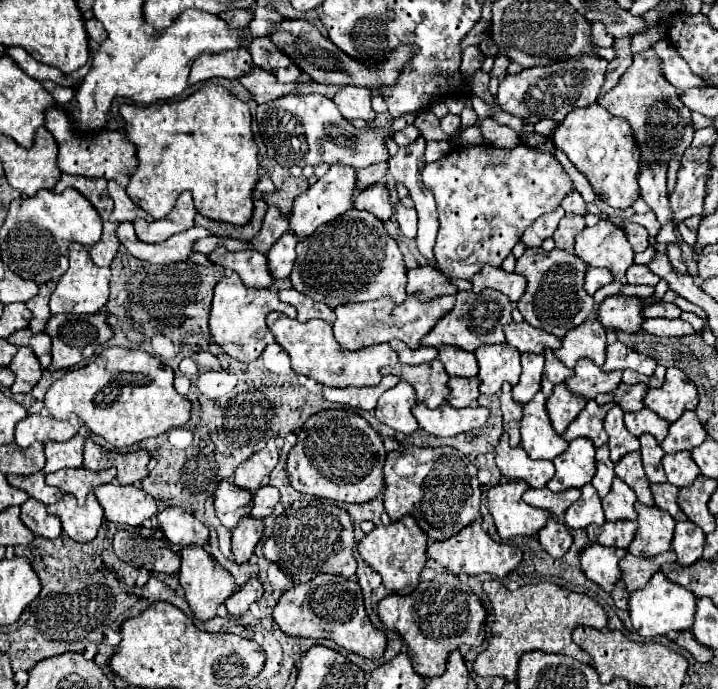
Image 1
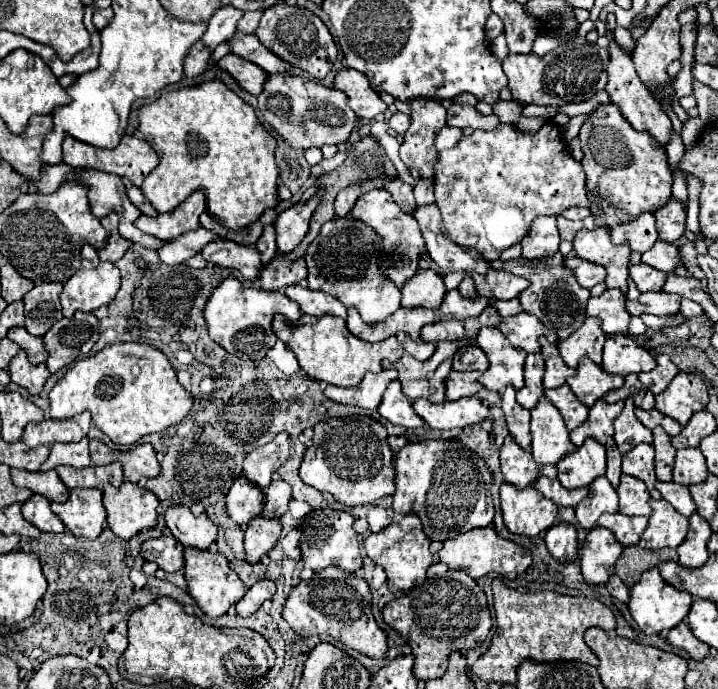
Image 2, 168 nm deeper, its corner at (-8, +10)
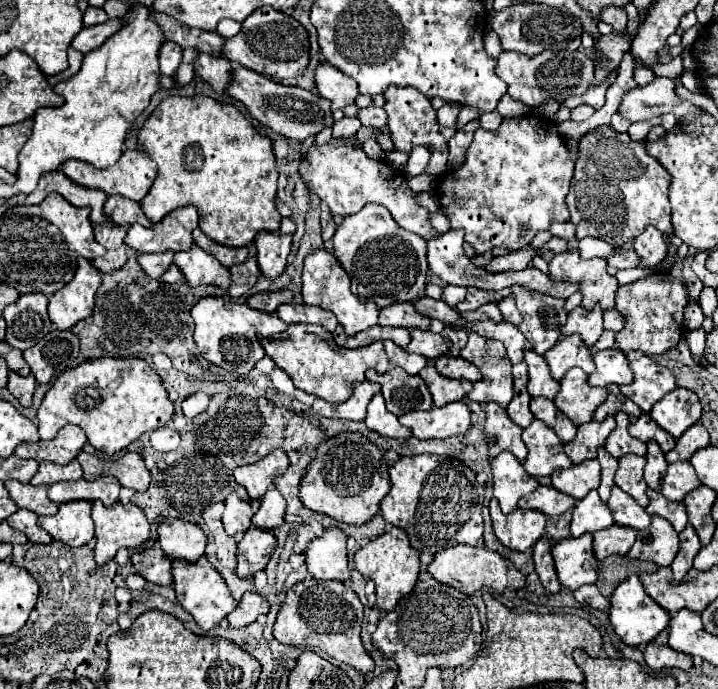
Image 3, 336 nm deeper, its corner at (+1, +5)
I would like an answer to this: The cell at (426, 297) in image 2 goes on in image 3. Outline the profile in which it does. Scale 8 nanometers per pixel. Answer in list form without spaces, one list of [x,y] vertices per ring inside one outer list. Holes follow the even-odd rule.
[[[405,301],[405,303],[399,303],[399,305],[389,305],[387,309],[381,309],[381,313],[379,313],[379,325],[429,329],[431,317],[429,315],[421,315],[415,309],[413,301]]]

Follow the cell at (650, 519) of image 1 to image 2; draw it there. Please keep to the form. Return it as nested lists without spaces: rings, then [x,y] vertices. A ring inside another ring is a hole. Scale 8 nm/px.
[[[650,498],[652,516],[646,532],[640,538],[640,548],[660,550],[660,548],[678,548],[688,534],[688,518],[680,516],[666,500]]]

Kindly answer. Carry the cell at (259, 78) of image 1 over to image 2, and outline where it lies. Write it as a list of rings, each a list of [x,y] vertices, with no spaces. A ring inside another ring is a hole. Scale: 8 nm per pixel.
[[[226,54],[222,60],[218,60],[218,68],[226,70],[238,84],[242,90],[258,96],[260,94],[260,88],[264,84],[264,70],[262,68],[256,68],[256,64],[248,62],[248,60],[240,60],[238,56],[232,56],[232,54]]]

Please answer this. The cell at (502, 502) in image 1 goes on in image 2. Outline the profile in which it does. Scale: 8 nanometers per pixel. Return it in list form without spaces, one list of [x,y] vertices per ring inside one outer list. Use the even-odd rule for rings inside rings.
[[[504,482],[500,486],[500,506],[506,528],[514,534],[530,538],[554,526],[554,520],[558,516],[558,506],[540,496],[534,486],[518,490],[512,488],[512,484]]]

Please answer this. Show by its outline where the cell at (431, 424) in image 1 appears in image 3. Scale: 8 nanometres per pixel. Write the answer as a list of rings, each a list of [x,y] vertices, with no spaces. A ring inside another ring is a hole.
[[[455,401],[429,411],[405,413],[399,421],[419,439],[447,439],[453,435],[463,435],[471,427],[471,411],[465,401]]]

